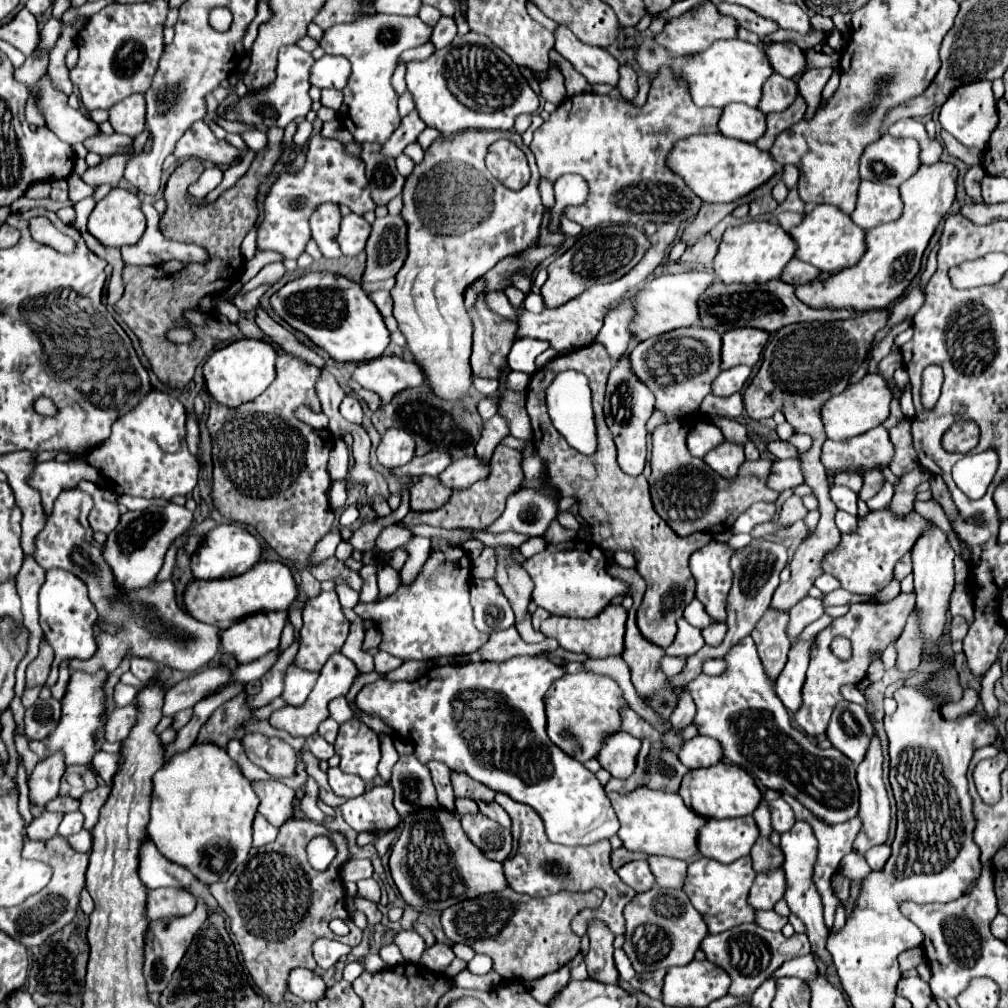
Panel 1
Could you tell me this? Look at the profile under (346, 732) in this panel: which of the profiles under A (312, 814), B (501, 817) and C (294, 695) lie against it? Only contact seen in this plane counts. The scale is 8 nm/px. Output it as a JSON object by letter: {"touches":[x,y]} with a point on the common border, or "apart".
{"A":"apart","B":"apart","C":"apart"}

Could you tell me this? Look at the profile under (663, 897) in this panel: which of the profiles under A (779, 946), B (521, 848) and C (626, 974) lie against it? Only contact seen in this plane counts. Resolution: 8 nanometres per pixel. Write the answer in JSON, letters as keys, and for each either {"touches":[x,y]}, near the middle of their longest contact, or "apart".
{"A":{"touches":[702,940]},"B":{"touches":[623,913]},"C":{"touches":[629,960]}}

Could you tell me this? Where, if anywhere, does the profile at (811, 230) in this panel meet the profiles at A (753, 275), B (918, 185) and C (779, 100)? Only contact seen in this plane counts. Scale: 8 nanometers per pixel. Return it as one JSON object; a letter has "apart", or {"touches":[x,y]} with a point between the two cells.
{"A":{"touches":[795,243]},"B":{"touches":[859,259]},"C":"apart"}

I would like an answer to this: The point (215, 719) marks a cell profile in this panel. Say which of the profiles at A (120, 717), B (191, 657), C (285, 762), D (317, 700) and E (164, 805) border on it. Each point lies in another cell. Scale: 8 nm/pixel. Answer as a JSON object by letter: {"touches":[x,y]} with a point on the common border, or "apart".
{"A":"apart","B":"apart","C":{"touches":[261,734]},"D":{"touches":[271,725]},"E":{"touches":[211,742]}}

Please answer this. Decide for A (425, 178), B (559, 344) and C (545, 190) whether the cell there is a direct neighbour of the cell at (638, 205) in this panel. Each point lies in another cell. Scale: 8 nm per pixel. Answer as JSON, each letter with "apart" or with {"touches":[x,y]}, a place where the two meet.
{"A":{"touches":[535,161]},"B":{"touches":[669,222]},"C":{"touches":[548,179]}}

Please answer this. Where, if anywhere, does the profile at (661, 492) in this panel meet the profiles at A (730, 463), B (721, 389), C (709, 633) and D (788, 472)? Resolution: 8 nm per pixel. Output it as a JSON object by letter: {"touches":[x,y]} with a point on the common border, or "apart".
{"A":{"touches":[719,474]},"B":"apart","C":"apart","D":{"touches":[768,478]}}

